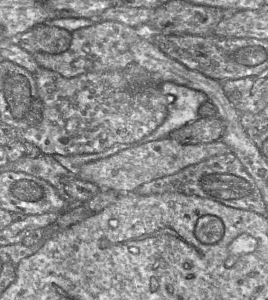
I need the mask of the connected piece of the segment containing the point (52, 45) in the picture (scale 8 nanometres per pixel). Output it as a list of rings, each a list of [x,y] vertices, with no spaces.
[[[44,23],[24,32],[17,43],[30,54],[58,54],[69,48],[71,39],[71,33],[67,30]]]

